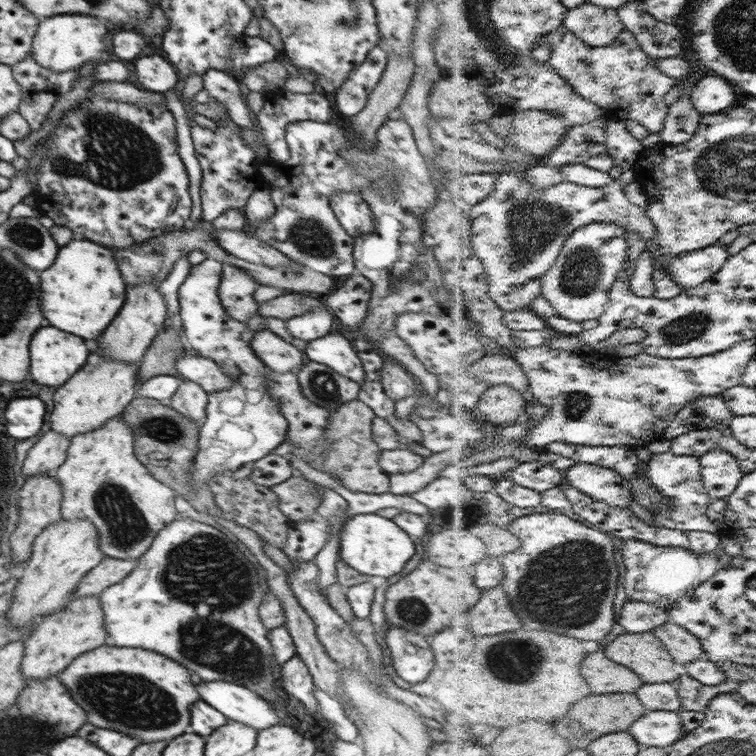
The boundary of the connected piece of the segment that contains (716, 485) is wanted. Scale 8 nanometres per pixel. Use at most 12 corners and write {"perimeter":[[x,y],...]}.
{"perimeter":[[716,447],[701,460],[712,502],[734,495],[745,475],[738,457]]}

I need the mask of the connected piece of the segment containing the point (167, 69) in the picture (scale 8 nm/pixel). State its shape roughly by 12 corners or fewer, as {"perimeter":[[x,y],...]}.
{"perimeter":[[164,56],[136,58],[135,83],[165,93],[180,76]]}

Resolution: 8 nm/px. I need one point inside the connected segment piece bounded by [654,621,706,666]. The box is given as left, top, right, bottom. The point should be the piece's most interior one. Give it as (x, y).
(685, 646)

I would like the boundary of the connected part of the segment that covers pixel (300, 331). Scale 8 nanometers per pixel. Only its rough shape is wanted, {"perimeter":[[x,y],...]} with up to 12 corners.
{"perimeter":[[323,306],[290,318],[292,336],[309,343],[330,333],[334,318]]}

